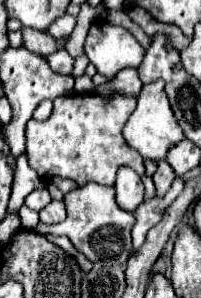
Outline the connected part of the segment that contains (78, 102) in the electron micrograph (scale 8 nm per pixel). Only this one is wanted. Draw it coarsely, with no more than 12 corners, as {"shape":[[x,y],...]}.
{"shape":[[57,97],[27,123],[41,179],[113,185],[143,157],[121,129],[137,97]]}

